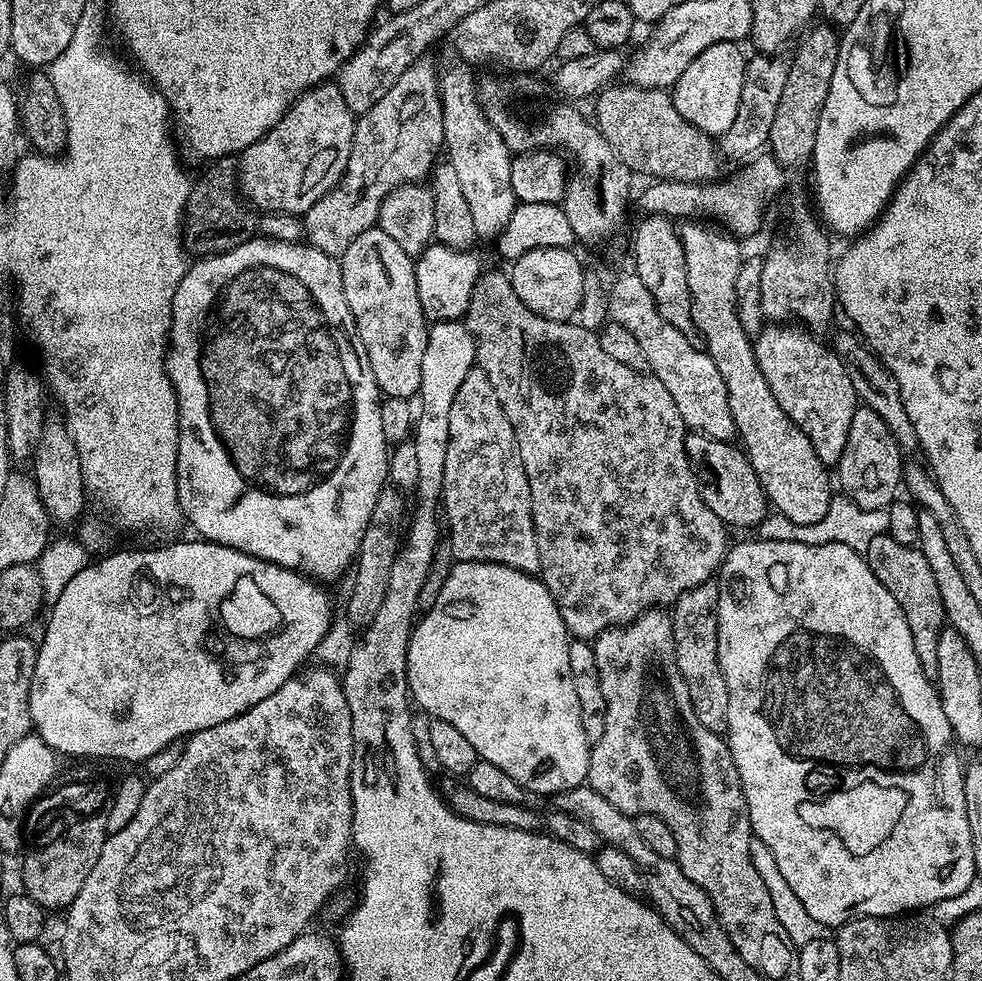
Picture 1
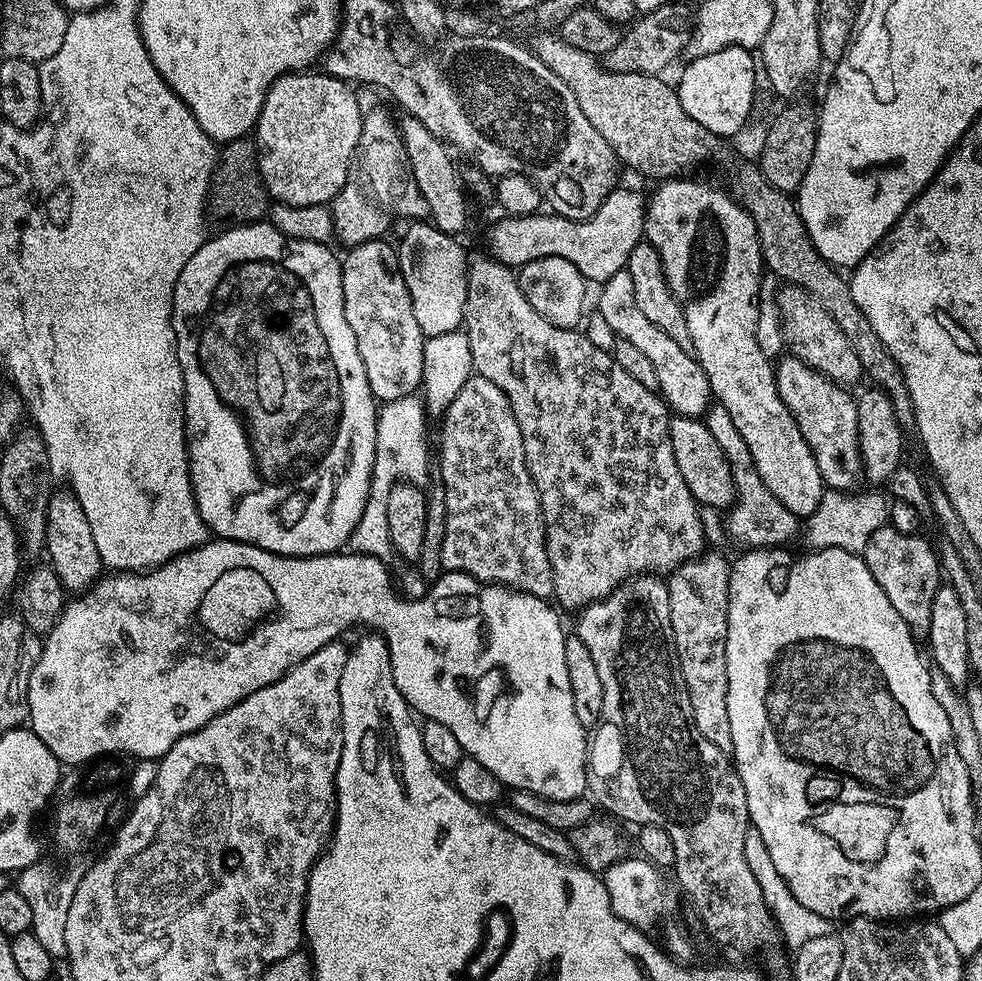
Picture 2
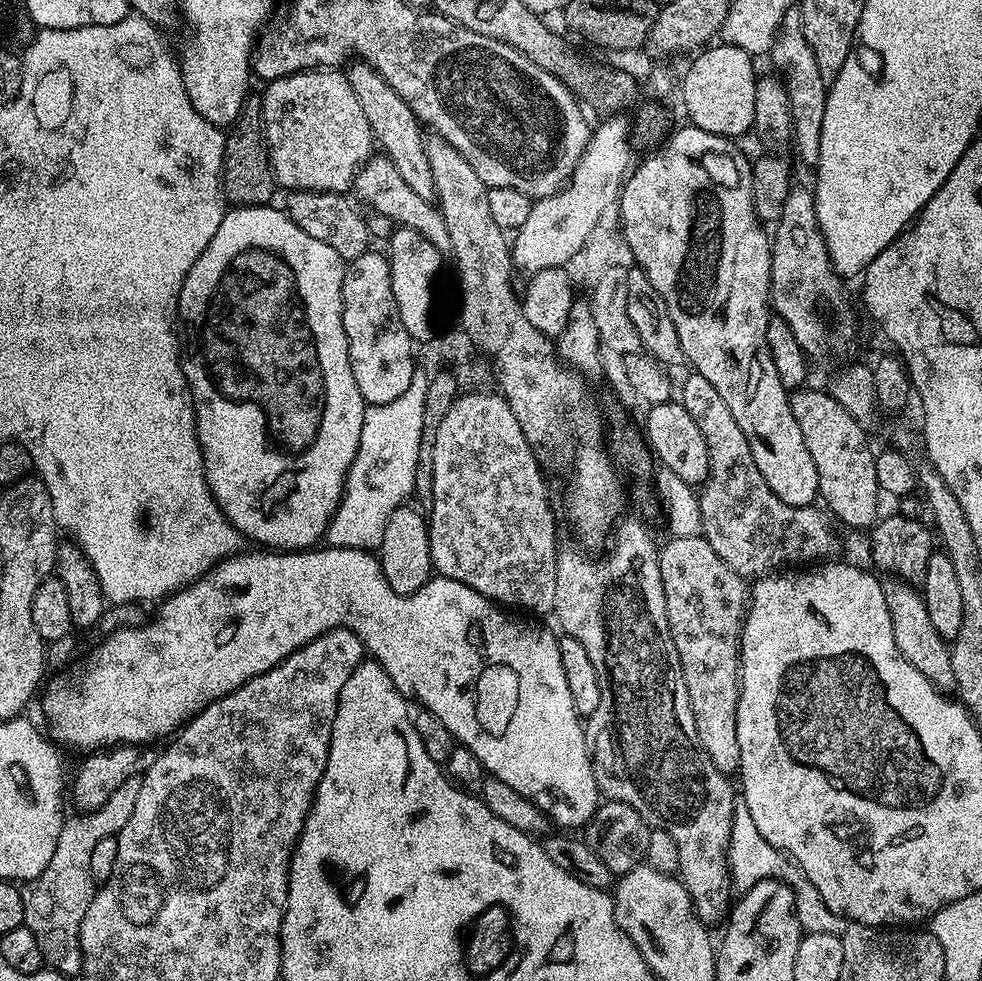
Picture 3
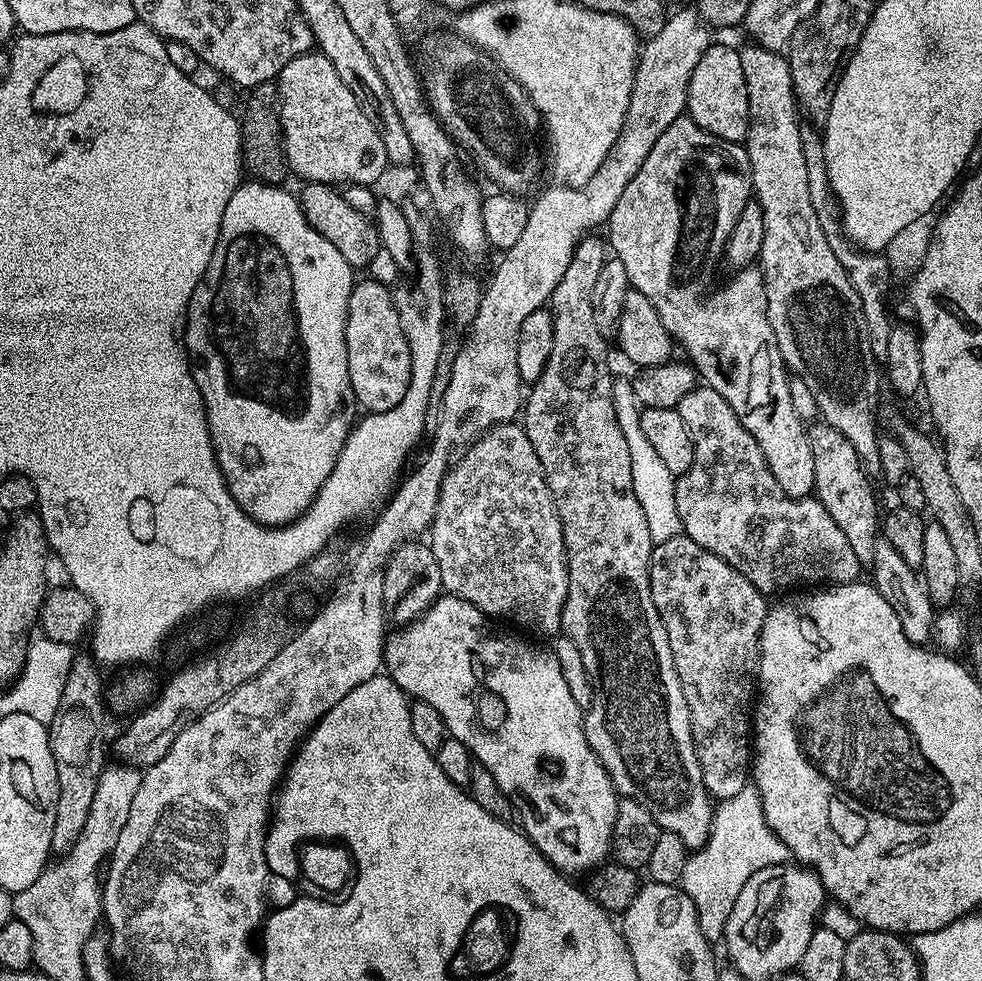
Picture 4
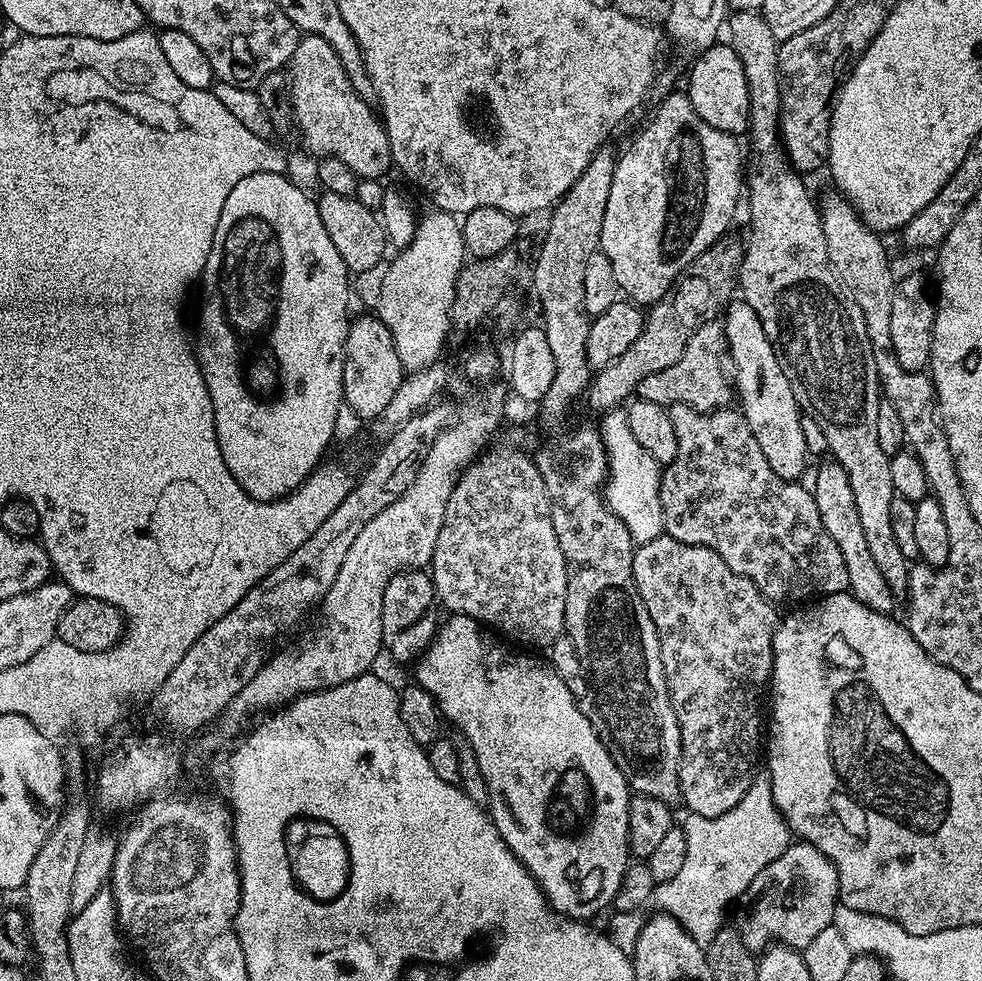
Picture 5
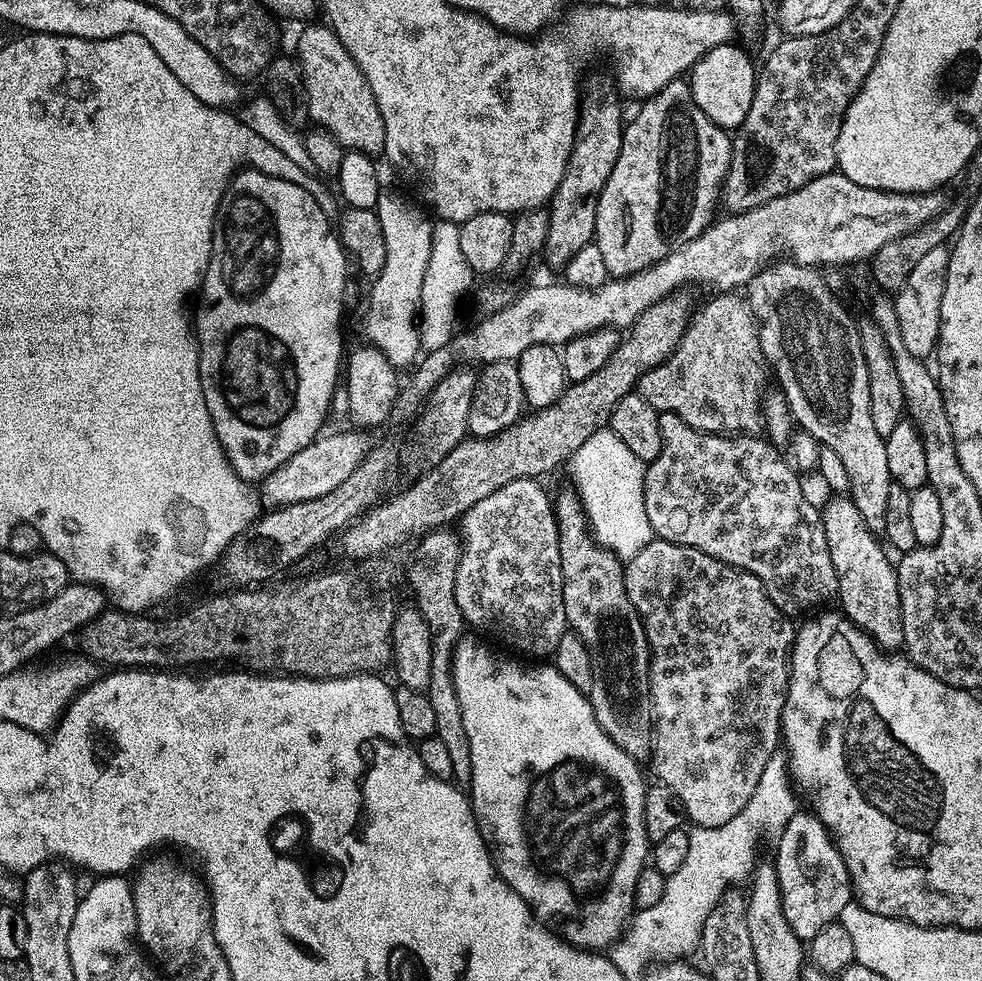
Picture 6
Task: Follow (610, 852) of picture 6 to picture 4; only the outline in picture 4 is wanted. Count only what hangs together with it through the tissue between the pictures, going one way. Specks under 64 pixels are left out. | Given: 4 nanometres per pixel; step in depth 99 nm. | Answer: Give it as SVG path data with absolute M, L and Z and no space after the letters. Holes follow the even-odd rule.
M442 594L416 620L411 620L408 624L392 630L396 632L387 633L384 641L384 668L387 675L392 677L392 681L404 691L405 696L413 701L430 702L430 706L434 706L434 710L438 710L438 714L442 714L442 722L448 728L448 736L458 738L458 742L462 742L462 746L466 746L472 751L473 761L486 766L486 770L490 770L490 774L494 774L494 782L498 786L498 790L512 803L513 809L518 813L518 820L520 816L518 824L524 835L556 867L558 872L564 873L569 878L576 878L579 872L591 873L597 866L603 865L610 856L618 799L617 790L610 782L602 762L590 750L590 746L586 742L582 710L578 706L578 702L574 702L570 689L566 687L566 678L562 678L562 666L558 666L555 651L543 652L542 649L535 648L534 645L527 644L526 641L519 640L516 636L491 636L488 633L487 623L489 624L489 621L484 612L478 610L478 606L457 596Z

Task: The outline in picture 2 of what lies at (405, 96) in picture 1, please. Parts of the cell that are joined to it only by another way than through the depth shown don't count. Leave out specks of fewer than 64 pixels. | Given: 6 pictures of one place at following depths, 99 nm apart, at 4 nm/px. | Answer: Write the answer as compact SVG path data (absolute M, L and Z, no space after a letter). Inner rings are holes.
M369 111L365 115L348 177L340 193L330 201L330 207L335 239L341 240L344 246L381 239L396 216L410 216L413 221L423 221L428 216L426 198L422 198L416 188L408 167L408 155L400 141L397 121L391 120L386 113Z

